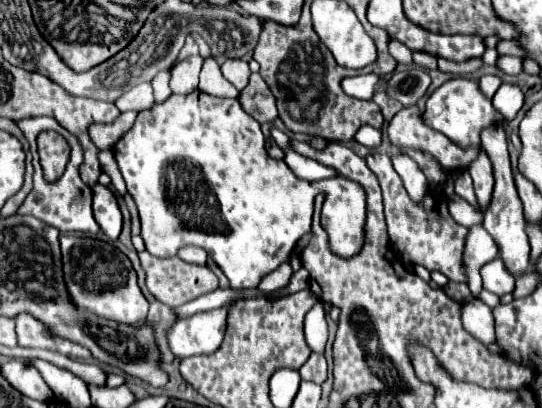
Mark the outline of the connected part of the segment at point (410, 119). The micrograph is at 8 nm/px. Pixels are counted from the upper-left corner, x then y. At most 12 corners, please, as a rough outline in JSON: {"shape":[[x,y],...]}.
{"shape":[[404,107],[386,125],[394,145],[430,153],[446,171],[468,167],[478,147],[460,149]]}

